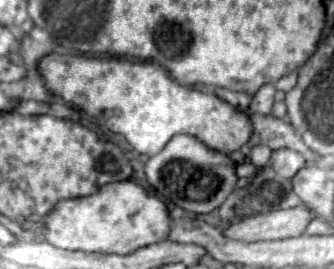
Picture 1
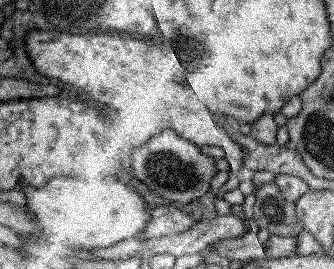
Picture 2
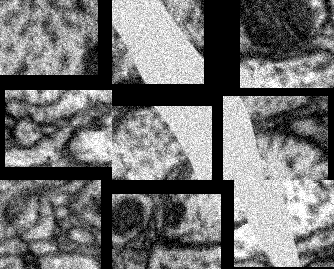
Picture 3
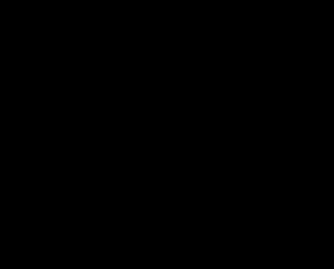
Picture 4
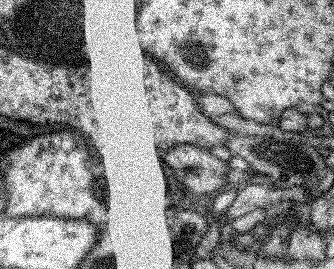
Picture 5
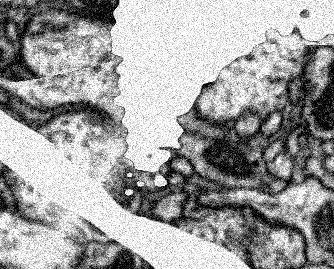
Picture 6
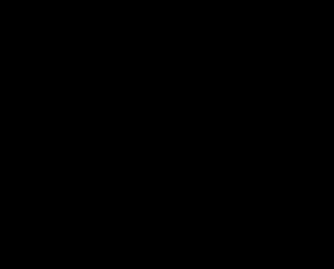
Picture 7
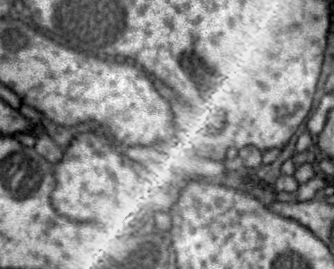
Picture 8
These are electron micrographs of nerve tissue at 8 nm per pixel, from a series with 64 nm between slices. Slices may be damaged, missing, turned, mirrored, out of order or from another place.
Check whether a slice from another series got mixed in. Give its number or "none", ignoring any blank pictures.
none

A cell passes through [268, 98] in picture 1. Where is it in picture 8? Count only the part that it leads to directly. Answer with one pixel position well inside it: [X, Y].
[251, 157]

